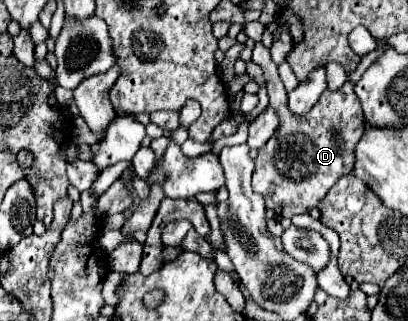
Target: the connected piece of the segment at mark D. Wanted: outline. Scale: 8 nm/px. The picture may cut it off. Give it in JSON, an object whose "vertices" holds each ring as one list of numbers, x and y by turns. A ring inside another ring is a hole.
{"vertices":[[258,20,244,25,245,34,255,41,252,61,264,69,268,85,269,105,278,111,280,127,270,141,258,151,252,189,264,195,266,207,280,217,294,217,318,207,330,187,342,177,352,173,354,147,364,133,364,117,360,101,354,93,354,83,348,79,338,91,326,89,318,103,306,115,296,117,288,111,287,92,272,61,269,49,262,44,265,26]]}

